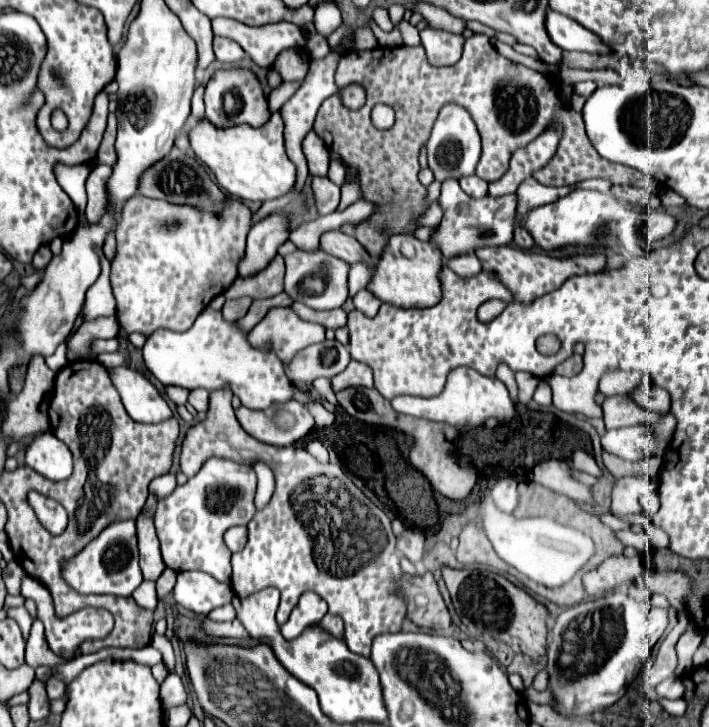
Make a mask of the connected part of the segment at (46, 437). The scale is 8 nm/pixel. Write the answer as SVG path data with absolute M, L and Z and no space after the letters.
M42 433L26 449L26 465L50 481L66 481L72 477L72 453L52 433Z

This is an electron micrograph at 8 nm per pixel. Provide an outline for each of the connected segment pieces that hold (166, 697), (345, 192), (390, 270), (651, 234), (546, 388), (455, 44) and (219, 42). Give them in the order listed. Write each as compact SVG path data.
M170 673L160 685L160 699L162 699L162 705L184 705L186 703L186 689L182 685L182 679L176 673Z
M352 181L348 185L342 185L341 199L337 211L343 211L346 207L352 205L354 201L358 201L358 199L360 199L360 189L358 189L356 181Z
M396 235L384 249L376 273L368 289L384 303L394 303L398 307L432 307L442 299L440 271L444 267L444 257L436 245L420 241L414 235Z
M654 211L645 225L647 227L645 238L651 243L668 237L676 225L676 219L672 215L666 215L664 211Z
M546 381L538 383L536 393L534 393L534 401L540 405L552 405L552 391L550 391L550 385Z
M424 29L420 31L420 37L432 65L454 65L462 55L464 37L460 34Z
M214 37L214 53L216 53L218 61L228 63L228 65L236 65L246 57L246 53L240 45L236 45L232 39L224 39L224 37Z

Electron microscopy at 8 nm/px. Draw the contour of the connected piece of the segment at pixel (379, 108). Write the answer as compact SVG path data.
M376 105L371 113L373 125L378 129L389 129L395 121L395 112L388 105Z

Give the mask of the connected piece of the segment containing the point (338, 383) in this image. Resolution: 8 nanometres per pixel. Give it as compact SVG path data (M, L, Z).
M350 361L350 365L338 373L336 377L330 379L330 385L334 389L334 393L346 389L346 387L372 387L372 371L368 369L368 365L362 365L358 361Z

